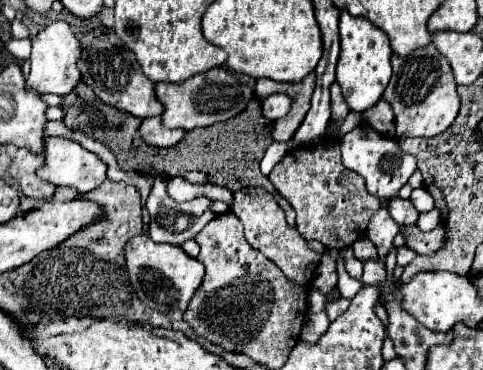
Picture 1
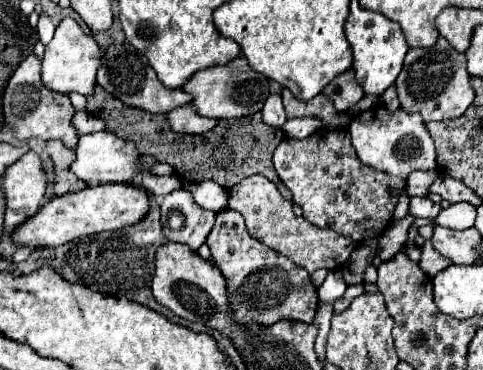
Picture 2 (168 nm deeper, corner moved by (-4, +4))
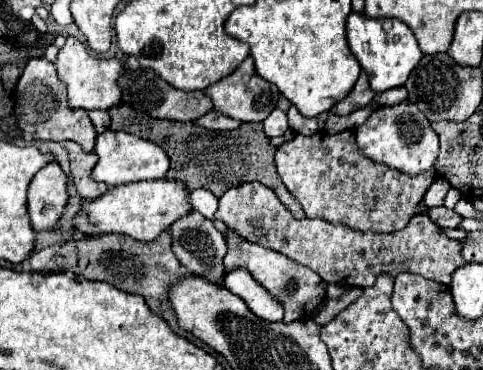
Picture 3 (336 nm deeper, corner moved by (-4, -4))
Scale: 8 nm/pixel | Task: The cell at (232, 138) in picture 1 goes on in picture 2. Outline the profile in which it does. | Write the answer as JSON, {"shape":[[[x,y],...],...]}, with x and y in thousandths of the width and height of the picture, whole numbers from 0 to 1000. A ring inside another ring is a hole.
{"shape":[[[197,232],[193,254],[180,259],[180,303],[217,324],[222,351],[255,378],[271,378],[284,395],[284,411],[292,416],[313,416],[329,438],[358,443],[366,454],[371,476],[383,476],[387,486],[400,492],[420,492],[420,486],[441,486],[462,508],[478,508],[495,497],[503,481],[540,470],[557,481],[582,524],[602,524],[582,481],[565,459],[565,405],[573,389],[590,373],[582,346],[553,341],[540,324],[540,303],[507,314],[507,319],[487,319],[487,324],[453,324],[449,341],[424,362],[412,368],[362,368],[346,346],[342,308],[308,308],[288,292],[271,292],[255,281],[251,270],[234,265],[226,249],[217,249],[209,232]]]}

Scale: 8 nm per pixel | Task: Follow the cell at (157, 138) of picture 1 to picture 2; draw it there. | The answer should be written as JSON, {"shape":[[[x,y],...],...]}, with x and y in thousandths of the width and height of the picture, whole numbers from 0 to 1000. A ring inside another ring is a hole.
{"shape":[[[387,281],[387,286],[346,303],[346,335],[362,362],[420,362],[445,346],[449,324],[412,319],[412,308]]]}

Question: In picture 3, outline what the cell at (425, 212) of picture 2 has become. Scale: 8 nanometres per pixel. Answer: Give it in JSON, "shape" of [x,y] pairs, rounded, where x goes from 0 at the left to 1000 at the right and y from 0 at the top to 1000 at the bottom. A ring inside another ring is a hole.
{"shape":[[[909,557],[909,562],[892,562],[888,568],[888,584],[892,595],[913,611],[913,616],[946,616],[954,605],[954,584],[938,568],[938,562],[921,562],[921,557]]]}

